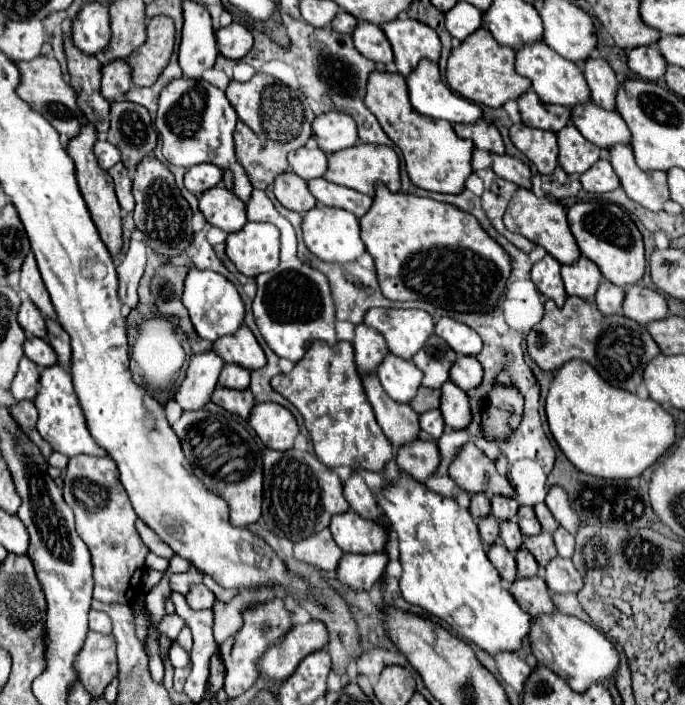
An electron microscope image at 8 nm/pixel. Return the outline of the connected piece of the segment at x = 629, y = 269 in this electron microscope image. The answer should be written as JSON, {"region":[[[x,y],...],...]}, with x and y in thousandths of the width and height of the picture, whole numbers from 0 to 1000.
{"region":[[[841,287],[829,295],[829,318],[847,357],[876,380],[888,400],[917,409],[940,391],[943,363],[937,332],[905,292],[885,287]]]}

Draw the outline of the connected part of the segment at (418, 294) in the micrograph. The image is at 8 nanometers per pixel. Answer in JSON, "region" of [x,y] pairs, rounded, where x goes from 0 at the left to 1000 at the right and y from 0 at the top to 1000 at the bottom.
{"region":[[[549,258],[543,295],[526,309],[526,323],[534,355],[549,372],[558,417],[569,426],[619,426],[663,443],[718,443],[739,411],[747,386],[745,360],[689,304],[660,289],[572,275]]]}

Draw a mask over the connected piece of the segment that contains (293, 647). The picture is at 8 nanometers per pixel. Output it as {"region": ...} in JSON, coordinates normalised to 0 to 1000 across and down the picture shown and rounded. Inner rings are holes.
{"region":[[[453,879],[450,885],[432,885],[409,913],[391,919],[380,933],[380,959],[418,965],[450,928],[476,919],[479,894],[473,882]]]}

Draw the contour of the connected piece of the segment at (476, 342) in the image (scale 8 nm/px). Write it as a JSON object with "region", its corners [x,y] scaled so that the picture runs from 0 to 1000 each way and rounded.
{"region":[[[642,451],[636,457],[636,474],[648,479],[651,488],[672,505],[698,505],[698,499],[704,496],[701,477],[669,454]]]}

